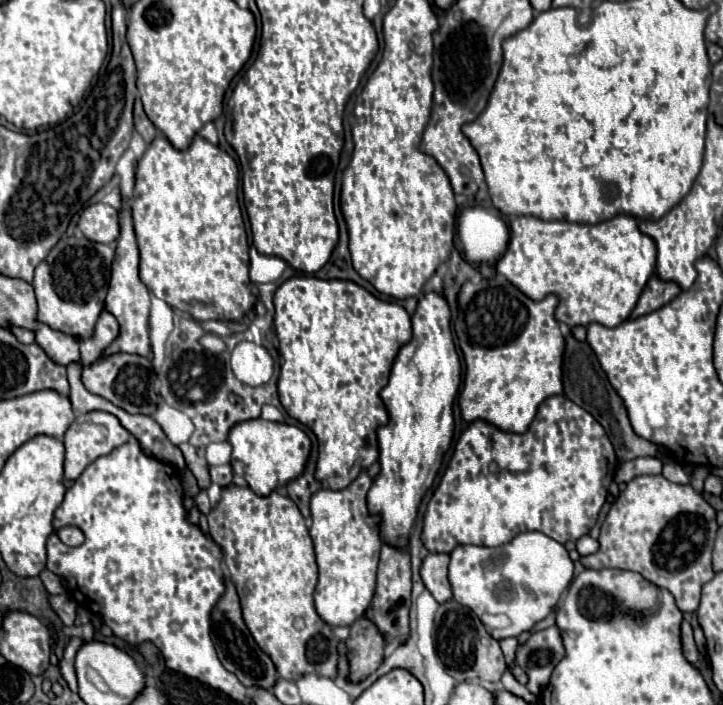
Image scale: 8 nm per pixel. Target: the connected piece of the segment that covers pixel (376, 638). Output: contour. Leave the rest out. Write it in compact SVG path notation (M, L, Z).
M359 618L357 622L351 624L349 628L349 638L347 638L347 658L349 658L349 682L361 682L365 680L371 672L377 670L377 666L383 660L383 650L385 650L385 640L375 628L365 618Z

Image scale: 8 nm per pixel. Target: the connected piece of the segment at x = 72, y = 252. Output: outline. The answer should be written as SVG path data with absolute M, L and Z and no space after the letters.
M83 236L61 238L53 246L49 256L35 268L33 290L35 290L35 298L37 298L37 320L47 324L53 330L71 334L73 338L93 336L95 322L97 322L97 318L99 318L99 314L103 312L103 306L105 306L105 294L107 294L109 276L111 276L111 260L113 260L113 246L97 244L97 242L91 242Z

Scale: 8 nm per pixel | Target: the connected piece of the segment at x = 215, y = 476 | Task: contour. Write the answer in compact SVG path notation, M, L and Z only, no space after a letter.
M229 464L225 466L209 466L209 474L211 474L211 480L219 486L229 486L231 480L233 480L233 470Z

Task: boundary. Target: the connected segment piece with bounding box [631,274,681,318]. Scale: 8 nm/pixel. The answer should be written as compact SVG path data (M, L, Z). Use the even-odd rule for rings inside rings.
M655 274L649 278L647 286L643 288L639 300L637 300L637 306L633 308L631 312L631 318L637 318L637 316L645 316L649 312L655 312L657 308L663 308L665 304L669 304L669 300L673 300L677 294L679 294L679 286L673 284L673 282L663 282L659 280Z

